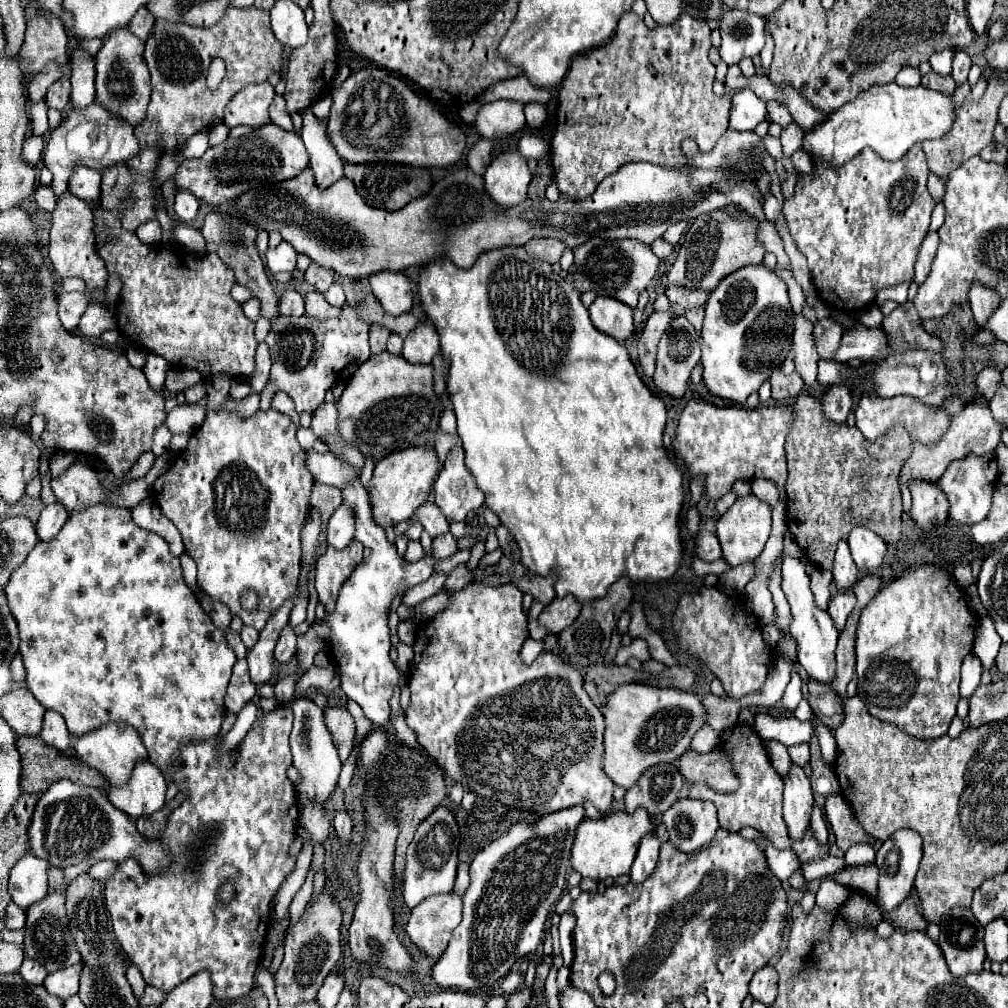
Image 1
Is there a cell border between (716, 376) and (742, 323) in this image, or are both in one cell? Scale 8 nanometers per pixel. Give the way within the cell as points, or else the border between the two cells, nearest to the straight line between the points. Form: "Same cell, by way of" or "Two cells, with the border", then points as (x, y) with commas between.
Same cell, by way of (724, 362)

